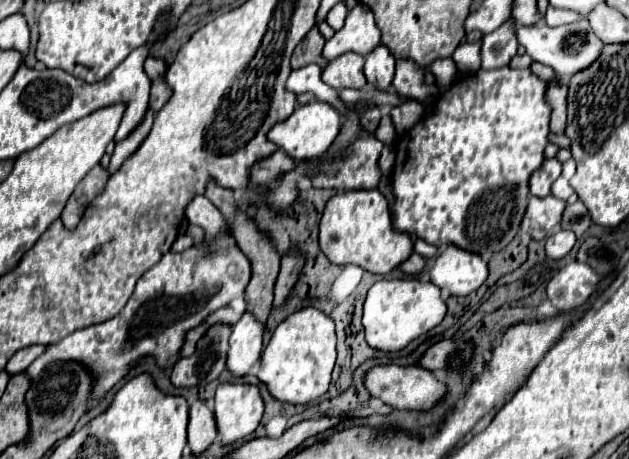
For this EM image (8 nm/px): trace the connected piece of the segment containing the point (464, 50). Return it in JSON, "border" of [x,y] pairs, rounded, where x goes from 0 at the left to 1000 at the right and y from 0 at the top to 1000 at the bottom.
{"border":[[[765,87],[755,96],[736,92],[717,122],[727,139],[727,153],[736,161],[758,157],[765,148]]]}

